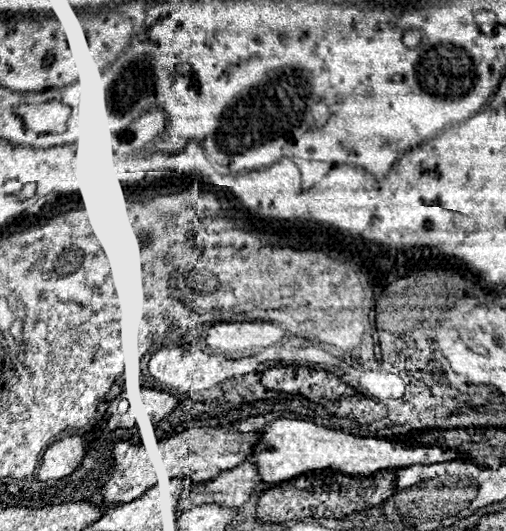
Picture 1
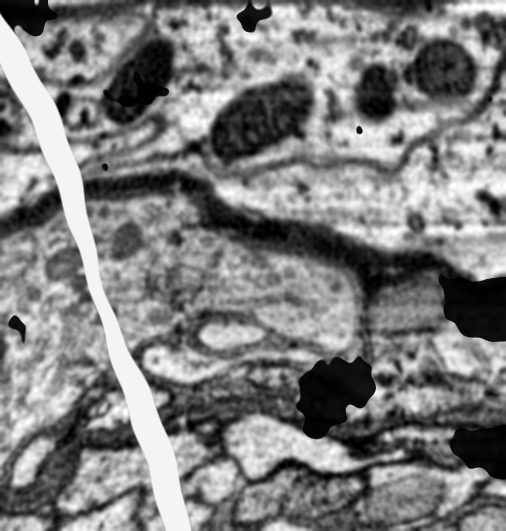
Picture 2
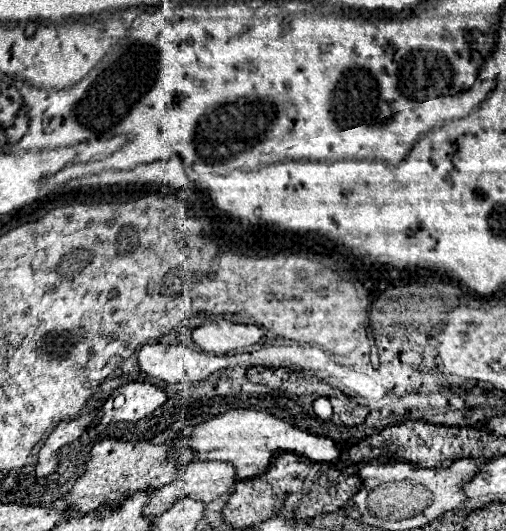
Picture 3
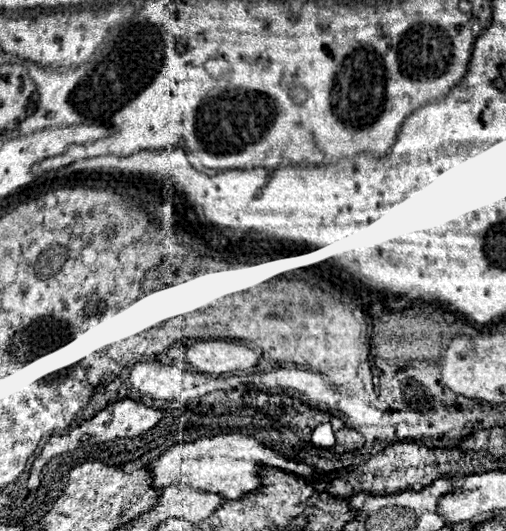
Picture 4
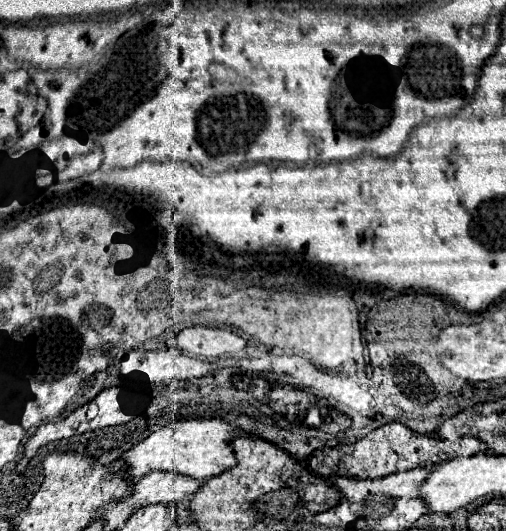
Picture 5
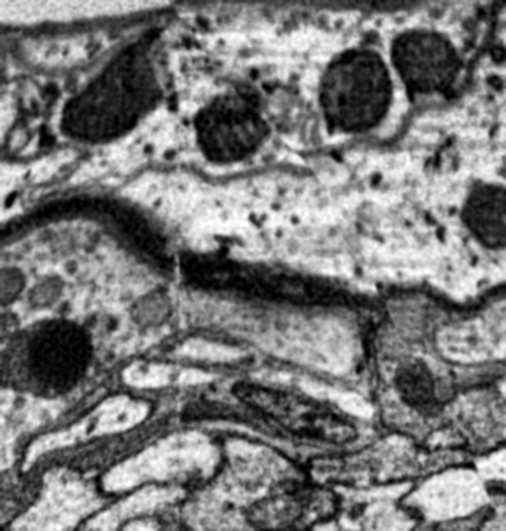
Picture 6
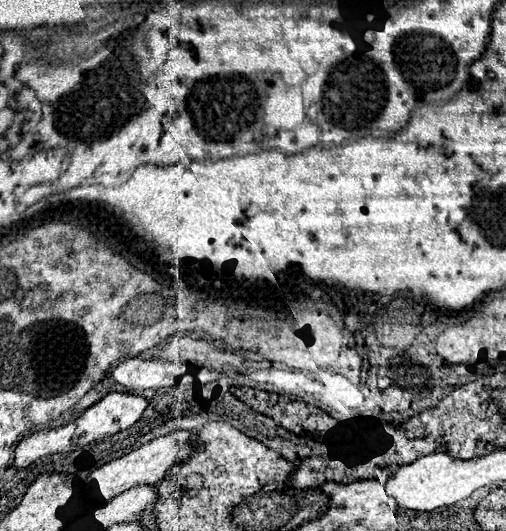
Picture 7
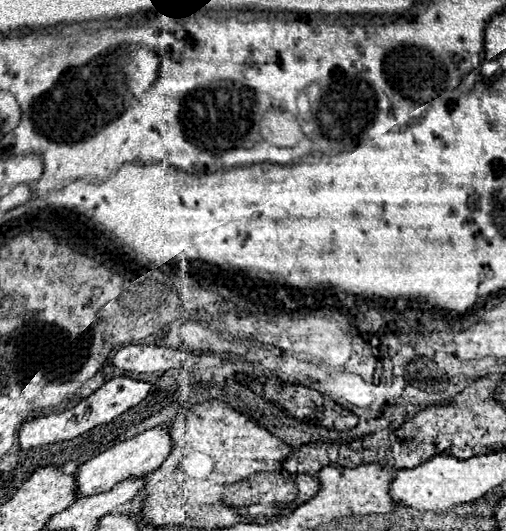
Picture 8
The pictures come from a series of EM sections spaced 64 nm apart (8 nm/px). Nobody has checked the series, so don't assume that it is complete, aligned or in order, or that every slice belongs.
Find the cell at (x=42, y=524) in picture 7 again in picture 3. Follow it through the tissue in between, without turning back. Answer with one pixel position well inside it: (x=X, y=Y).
(x=116, y=471)

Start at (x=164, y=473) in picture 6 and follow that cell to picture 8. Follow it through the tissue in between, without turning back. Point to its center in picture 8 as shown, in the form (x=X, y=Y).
(x=132, y=459)

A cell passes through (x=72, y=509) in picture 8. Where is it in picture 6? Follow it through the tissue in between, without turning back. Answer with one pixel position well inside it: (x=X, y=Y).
(x=152, y=499)

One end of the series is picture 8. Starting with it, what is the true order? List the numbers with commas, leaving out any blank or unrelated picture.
8, 7, 6, 5, 4, 3, 2, 1

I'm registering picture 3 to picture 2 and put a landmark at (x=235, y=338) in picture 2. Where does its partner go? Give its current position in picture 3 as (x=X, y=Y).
(x=234, y=338)

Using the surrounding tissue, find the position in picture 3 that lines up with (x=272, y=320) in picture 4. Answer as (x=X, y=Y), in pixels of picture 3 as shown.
(x=276, y=303)

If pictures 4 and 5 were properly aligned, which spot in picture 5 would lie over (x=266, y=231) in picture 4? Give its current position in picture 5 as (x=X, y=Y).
(x=267, y=234)

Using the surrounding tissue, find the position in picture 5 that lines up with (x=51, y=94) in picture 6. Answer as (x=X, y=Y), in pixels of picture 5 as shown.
(x=46, y=86)

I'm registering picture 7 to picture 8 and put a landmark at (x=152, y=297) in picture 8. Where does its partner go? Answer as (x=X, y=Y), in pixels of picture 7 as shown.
(x=146, y=312)

